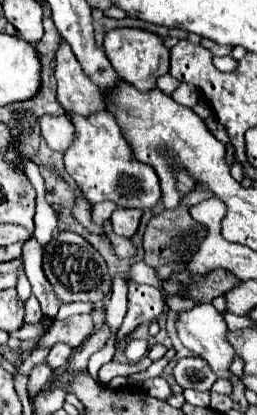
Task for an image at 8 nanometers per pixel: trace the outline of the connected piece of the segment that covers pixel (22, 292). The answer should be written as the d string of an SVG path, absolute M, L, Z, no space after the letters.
M23 263L21 264L21 267L19 269L16 290L17 290L18 297L20 298L20 300L24 304L26 304L28 298L30 297L30 295L32 293L32 289L31 289L31 285L25 275Z

